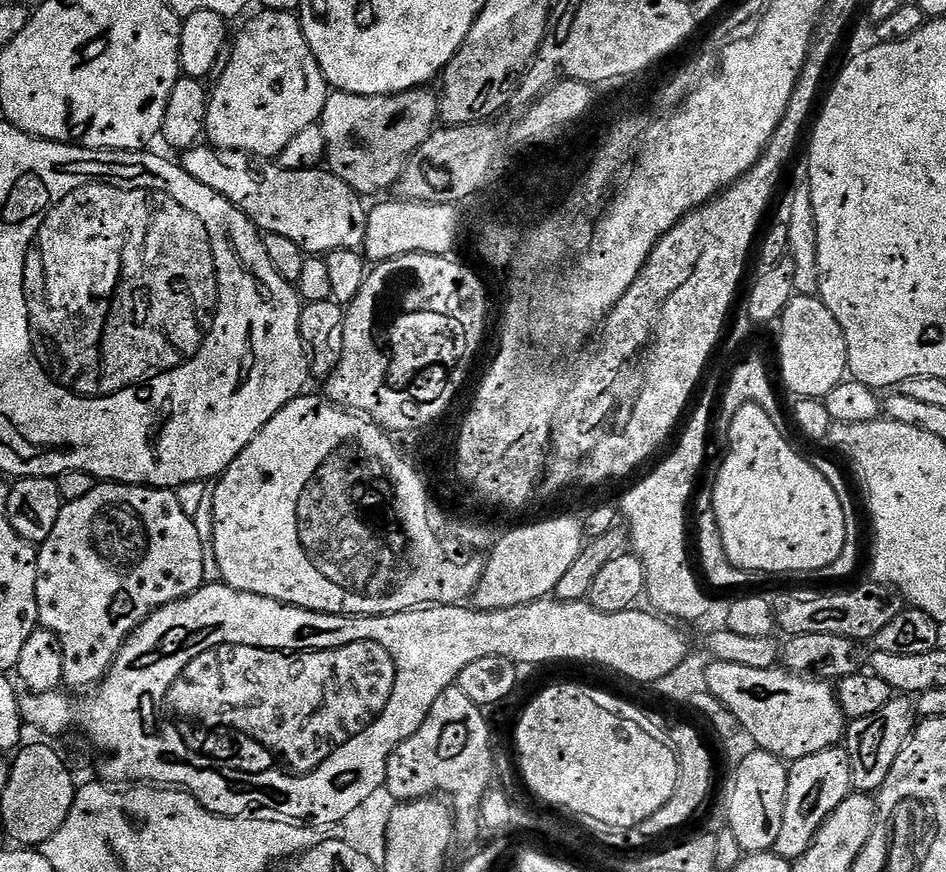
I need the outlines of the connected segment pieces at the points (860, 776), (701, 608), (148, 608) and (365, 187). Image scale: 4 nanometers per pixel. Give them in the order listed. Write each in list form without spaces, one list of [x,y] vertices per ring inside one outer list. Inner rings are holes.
[[[896,694],[890,702],[886,702],[886,706],[882,706],[882,710],[878,710],[878,714],[870,718],[851,721],[847,725],[846,747],[852,770],[852,787],[855,791],[869,794],[879,793],[880,788],[886,782],[886,774],[890,774],[890,766],[894,766],[894,758],[902,754],[902,746],[906,746],[906,742],[912,737],[912,731],[916,729],[917,723],[918,713],[915,703],[907,695]]]
[[[691,420],[687,421],[692,432],[683,429],[688,440],[680,436],[677,448],[641,484],[634,485],[625,494],[624,508],[622,504],[623,519],[624,516],[628,519],[626,527],[631,551],[646,566],[647,599],[649,601],[652,599],[651,607],[657,613],[676,622],[700,620],[712,608],[707,594],[700,589],[701,581],[694,571],[693,561],[692,564],[688,561],[688,548],[690,552],[688,499],[692,496],[696,475],[704,464],[704,447],[710,439],[710,432],[704,428],[704,420],[694,421],[696,424]]]
[[[100,482],[97,483],[94,490],[90,490],[90,494],[86,494],[86,498],[67,501],[60,509],[58,522],[54,522],[54,530],[50,530],[50,538],[46,538],[46,542],[39,545],[36,553],[36,597],[38,598],[38,614],[40,615],[39,627],[54,633],[62,646],[63,687],[73,693],[80,692],[83,688],[95,689],[112,668],[112,663],[115,662],[121,646],[140,627],[142,621],[147,620],[159,608],[165,608],[167,604],[184,600],[190,594],[194,594],[199,588],[203,588],[205,583],[202,538],[198,538],[195,519],[188,516],[186,510],[182,510],[173,489]]]
[[[428,86],[412,88],[397,96],[359,96],[333,91],[318,121],[322,134],[326,134],[327,171],[361,194],[395,189],[409,156],[438,127],[440,98],[432,90]]]

